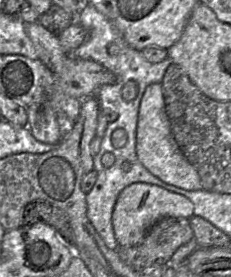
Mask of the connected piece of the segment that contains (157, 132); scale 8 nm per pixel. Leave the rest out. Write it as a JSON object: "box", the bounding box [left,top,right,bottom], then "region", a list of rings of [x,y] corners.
{"box":[136,83,203,191],"region":[[[160,83],[148,85],[141,99],[136,129],[136,154],[141,164],[163,182],[190,191],[203,189],[198,171],[173,138]]]}

